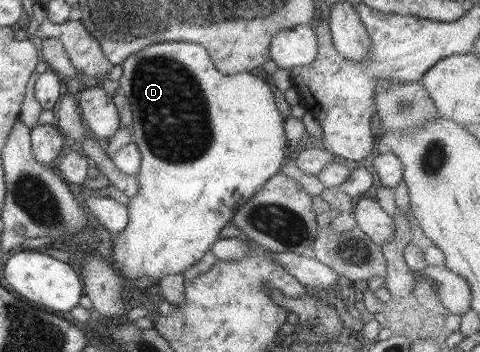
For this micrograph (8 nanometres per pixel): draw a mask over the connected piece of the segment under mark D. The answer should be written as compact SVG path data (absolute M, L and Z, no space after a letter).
M160 42L150 44L146 48L140 48L138 52L126 56L119 63L121 76L119 77L119 89L126 97L130 105L132 115L132 130L130 141L134 142L141 154L139 172L135 175L138 182L136 195L128 199L127 227L116 237L112 237L112 257L116 269L122 273L122 279L127 286L134 286L129 281L134 279L150 279L158 283L160 277L182 273L202 258L207 250L213 250L219 241L219 231L232 219L236 206L244 204L262 184L277 173L278 166L284 158L284 147L290 146L284 138L282 115L279 113L277 103L274 100L272 91L268 88L265 80L262 80L248 71L236 75L223 75L215 69L213 62L205 48L199 44L186 44L186 42Z

